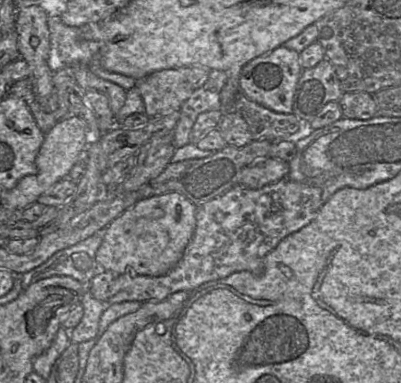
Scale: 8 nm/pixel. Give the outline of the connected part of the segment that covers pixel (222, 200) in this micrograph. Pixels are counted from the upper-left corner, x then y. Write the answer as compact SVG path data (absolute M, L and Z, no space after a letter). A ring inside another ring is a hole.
M287 176L260 189L249 189L237 184L224 194L197 206L194 234L175 267L167 274L156 277L139 275L132 271L117 275L110 285L107 303L111 305L125 301L162 301L175 292L190 292L206 282L222 279L239 271L262 275L264 257L286 236L307 226L323 204L320 188L292 181Z

